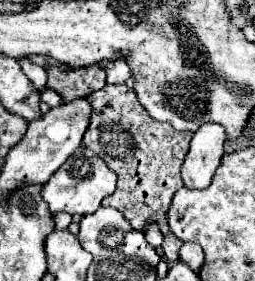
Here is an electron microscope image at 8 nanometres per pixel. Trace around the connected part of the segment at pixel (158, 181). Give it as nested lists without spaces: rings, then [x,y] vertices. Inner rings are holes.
[[[106,84],[102,90],[90,94],[88,100],[94,108],[94,114],[82,142],[118,174],[118,188],[112,196],[102,200],[102,206],[120,210],[140,232],[144,232],[150,222],[156,222],[163,234],[162,248],[166,260],[170,264],[178,262],[178,250],[182,242],[170,232],[166,212],[174,192],[184,184],[180,178],[180,166],[188,152],[192,132],[178,132],[172,128],[172,124],[154,120],[140,104],[136,92],[126,84]]]

